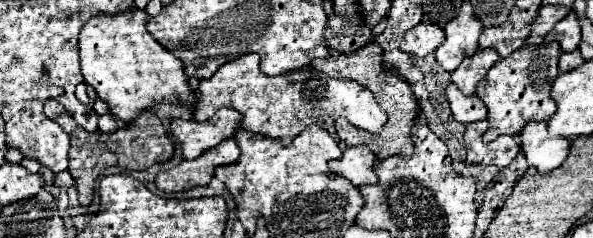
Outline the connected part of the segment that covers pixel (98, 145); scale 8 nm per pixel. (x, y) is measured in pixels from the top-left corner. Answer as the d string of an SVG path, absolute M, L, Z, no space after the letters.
M142 112L142 116L138 116L134 124L110 134L104 134L104 132L90 134L82 128L76 128L72 130L70 136L72 138L70 138L70 154L68 154L68 160L70 160L68 172L76 180L76 190L82 206L92 204L94 186L96 186L96 180L102 176L100 172L102 168L120 166L124 170L148 170L150 166L168 162L174 156L174 142L168 138L162 122L152 112Z

